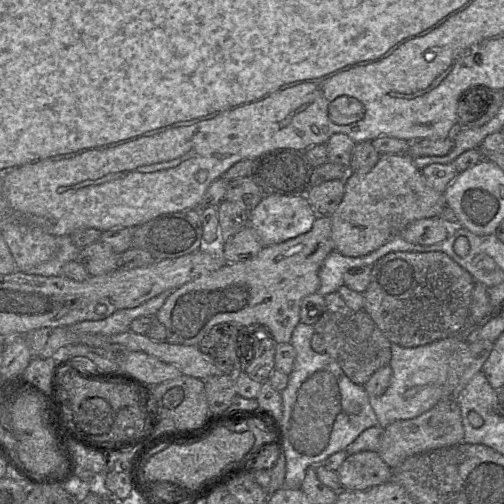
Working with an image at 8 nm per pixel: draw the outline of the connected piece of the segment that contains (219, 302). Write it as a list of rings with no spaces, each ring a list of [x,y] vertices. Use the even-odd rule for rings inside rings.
[[[318,215],[308,232],[279,244],[265,246],[255,257],[225,263],[219,269],[180,286],[170,294],[154,317],[165,326],[166,342],[171,344],[198,346],[202,338],[221,323],[264,325],[277,344],[290,343],[293,330],[300,322],[301,302],[306,296],[318,292],[320,268],[332,251],[334,242],[331,215]]]

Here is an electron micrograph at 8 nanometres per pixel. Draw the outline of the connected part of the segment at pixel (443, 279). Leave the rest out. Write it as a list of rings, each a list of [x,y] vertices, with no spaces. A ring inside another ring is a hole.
[[[390,252],[372,266],[371,281],[363,293],[364,310],[391,344],[416,347],[451,337],[466,327],[474,286],[471,274],[444,252]]]

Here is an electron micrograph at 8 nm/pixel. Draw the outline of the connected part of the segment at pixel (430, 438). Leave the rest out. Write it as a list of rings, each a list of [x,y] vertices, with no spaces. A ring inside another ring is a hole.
[[[443,398],[423,414],[412,419],[394,421],[385,427],[378,453],[391,468],[395,468],[413,455],[459,444],[463,438],[464,428],[457,400]]]

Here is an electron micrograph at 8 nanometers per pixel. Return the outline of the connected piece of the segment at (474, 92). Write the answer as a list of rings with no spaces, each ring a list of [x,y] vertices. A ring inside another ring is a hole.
[[[477,84],[463,92],[457,106],[457,124],[477,128],[488,123],[502,104],[502,90]]]

